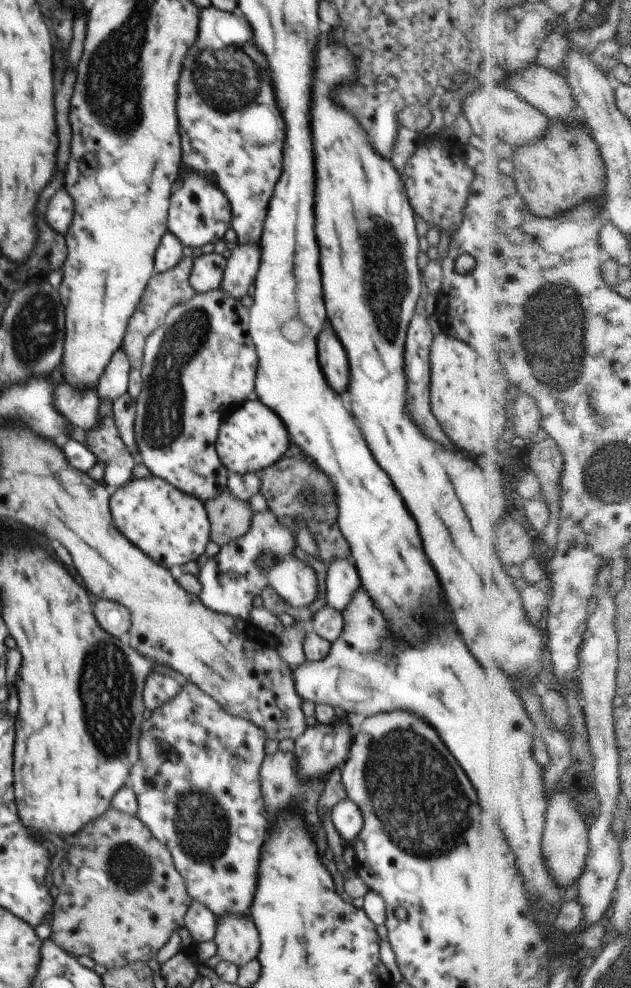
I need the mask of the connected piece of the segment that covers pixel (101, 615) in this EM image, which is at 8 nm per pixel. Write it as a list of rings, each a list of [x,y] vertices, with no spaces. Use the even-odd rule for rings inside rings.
[[[98,600],[94,606],[94,616],[96,616],[98,624],[114,638],[120,638],[129,632],[130,610],[114,600]]]

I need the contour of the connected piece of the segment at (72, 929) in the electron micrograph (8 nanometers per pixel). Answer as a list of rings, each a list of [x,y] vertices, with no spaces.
[[[111,806],[102,816],[98,816],[92,824],[88,824],[86,828],[82,828],[74,834],[67,851],[68,853],[58,868],[59,894],[54,901],[54,913],[52,913],[51,918],[52,934],[49,938],[60,945],[60,948],[64,948],[68,954],[72,954],[76,958],[88,956],[94,960],[95,964],[102,964],[107,969],[122,968],[136,961],[148,962],[151,958],[156,957],[158,950],[164,947],[164,944],[172,936],[172,932],[178,932],[185,924],[185,914],[193,900],[186,890],[184,878],[176,870],[168,847],[150,832],[148,826],[137,815],[130,816],[130,814],[120,812]]]

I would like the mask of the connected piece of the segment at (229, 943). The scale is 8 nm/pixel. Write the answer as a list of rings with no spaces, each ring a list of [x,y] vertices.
[[[248,915],[218,917],[213,940],[217,946],[215,961],[232,962],[238,967],[257,958],[260,952],[258,930]]]

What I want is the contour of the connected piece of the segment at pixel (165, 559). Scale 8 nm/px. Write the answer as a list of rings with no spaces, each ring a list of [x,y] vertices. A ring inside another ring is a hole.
[[[150,475],[130,479],[112,490],[109,508],[116,528],[156,564],[174,572],[205,553],[211,524],[205,503],[174,488],[167,480]]]

